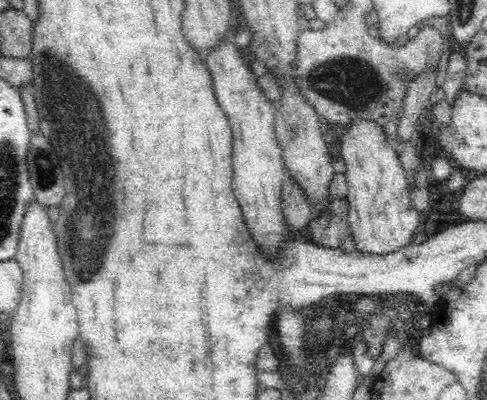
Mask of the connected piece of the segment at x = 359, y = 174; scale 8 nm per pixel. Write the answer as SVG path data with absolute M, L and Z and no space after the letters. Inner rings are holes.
M356 119L348 125L344 125L345 132L341 139L341 156L340 159L346 164L345 176L347 179L348 189L346 200L349 203L349 226L351 237L354 238L356 251L361 253L370 253L372 255L386 255L394 253L398 249L412 241L414 233L418 232L420 213L411 205L411 191L409 182L400 164L400 157L395 149L391 146L383 130L383 125L367 119Z

